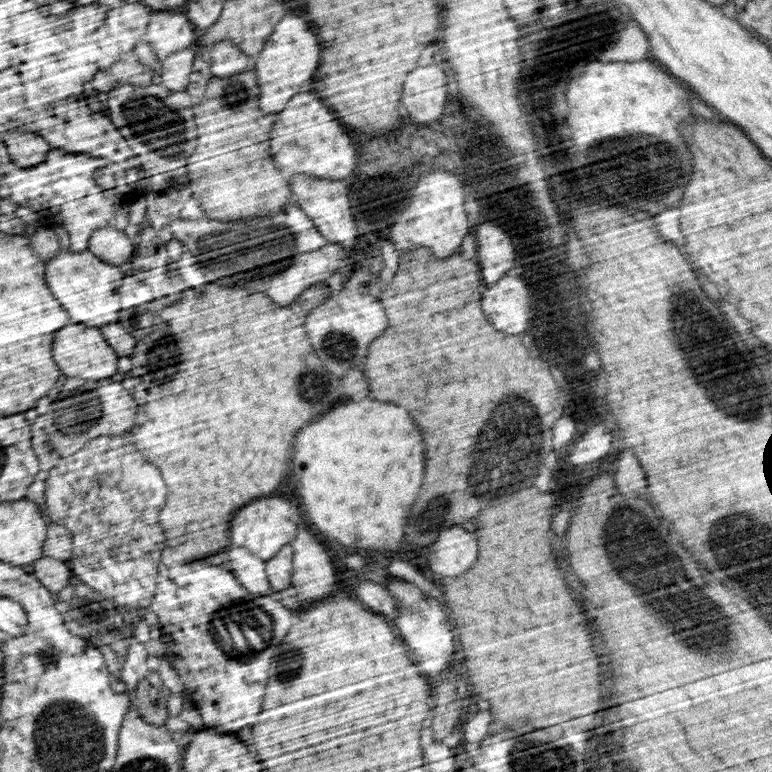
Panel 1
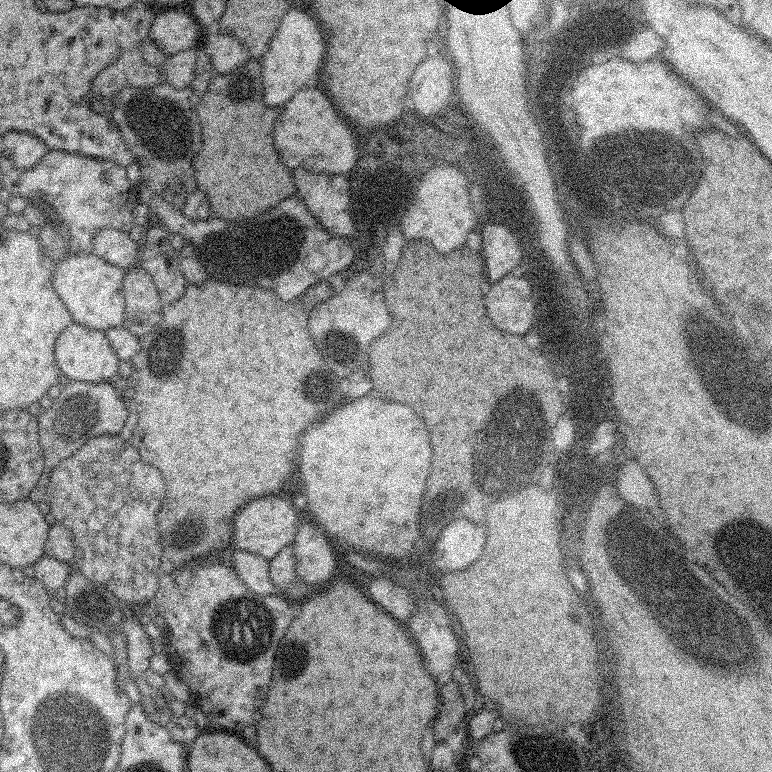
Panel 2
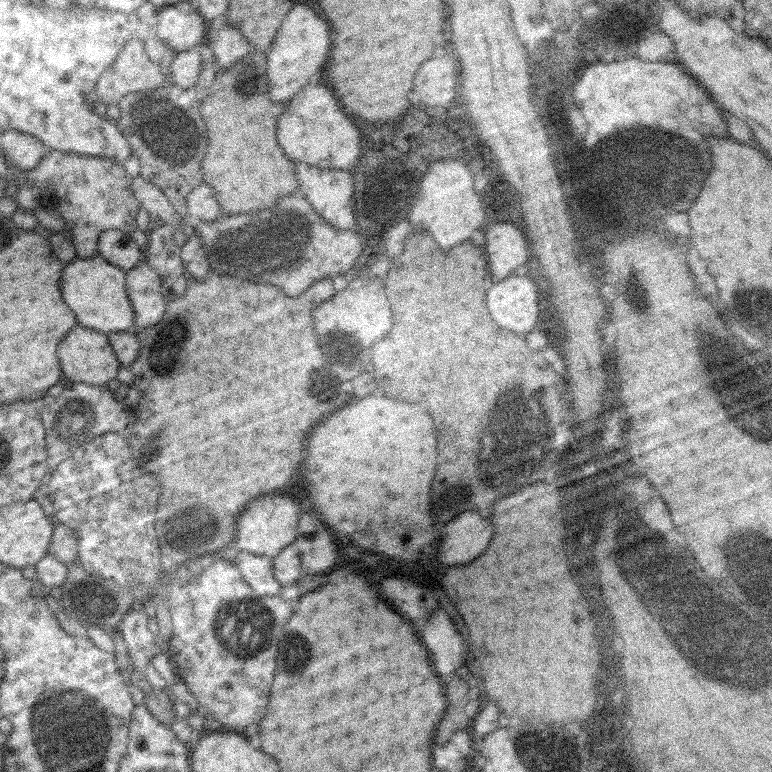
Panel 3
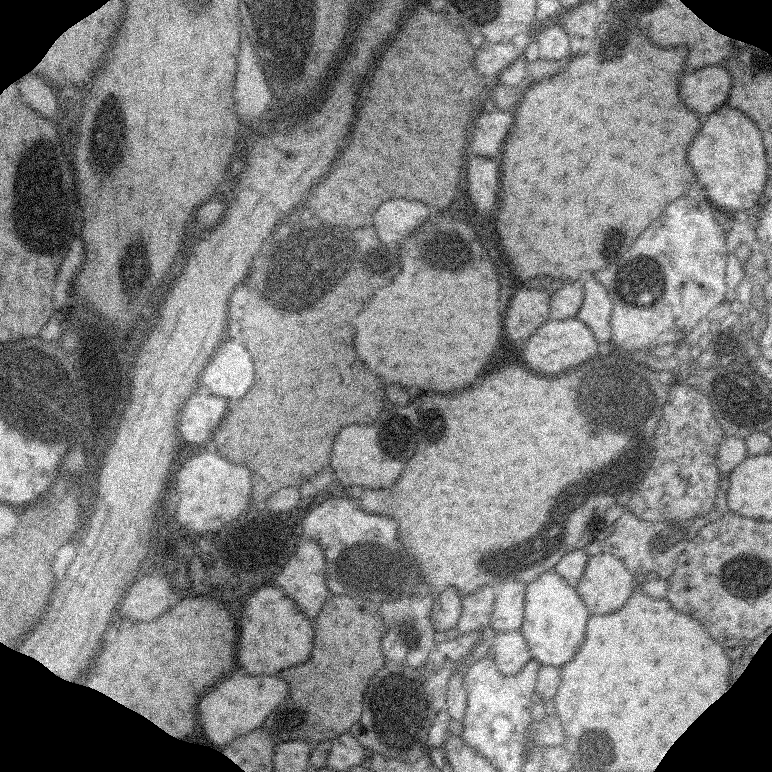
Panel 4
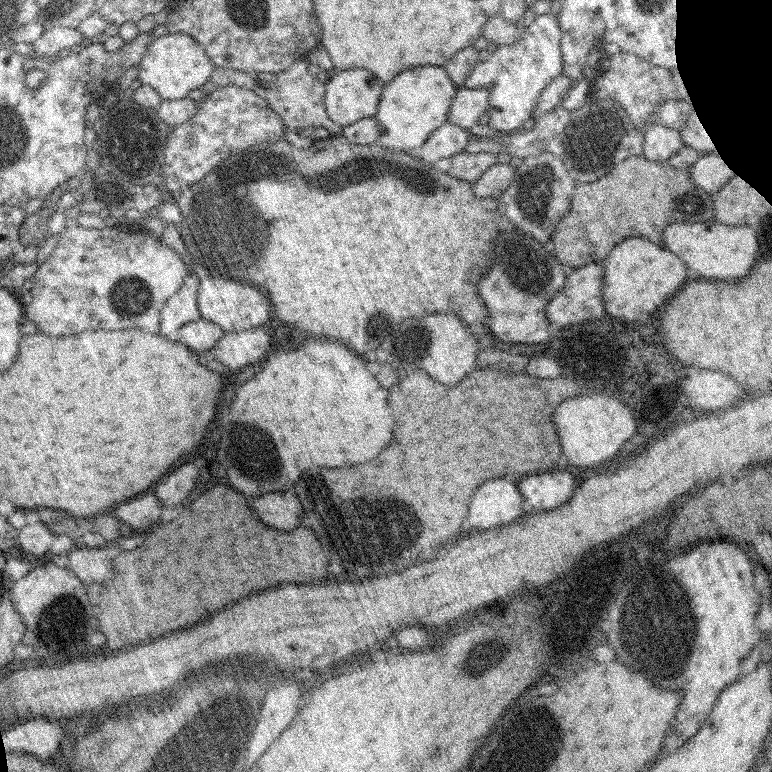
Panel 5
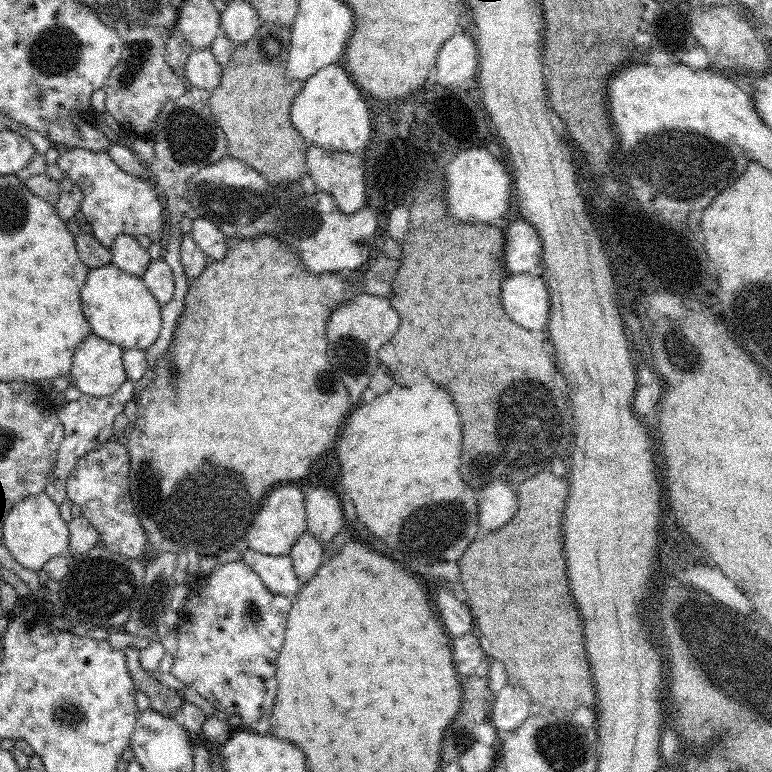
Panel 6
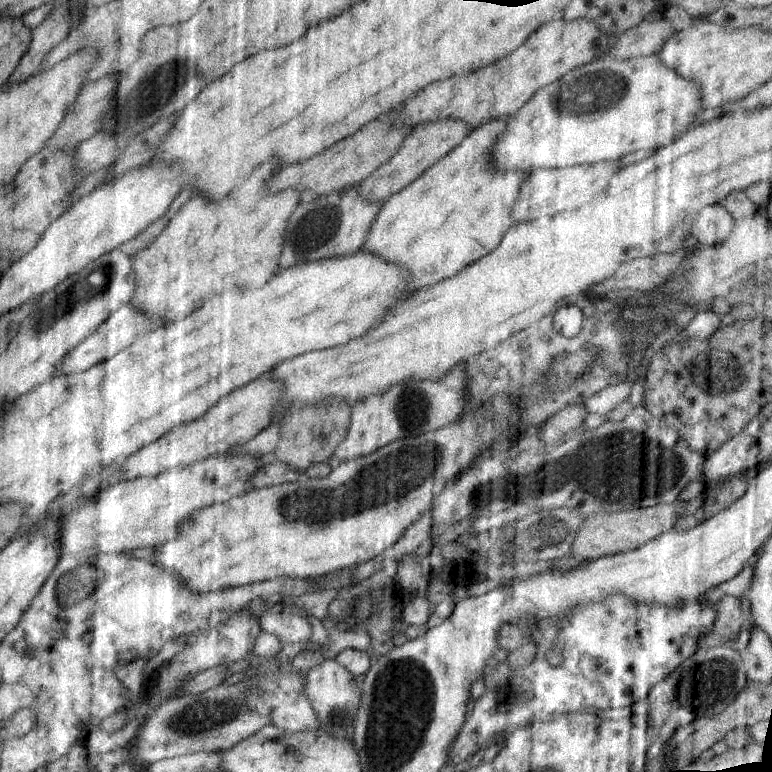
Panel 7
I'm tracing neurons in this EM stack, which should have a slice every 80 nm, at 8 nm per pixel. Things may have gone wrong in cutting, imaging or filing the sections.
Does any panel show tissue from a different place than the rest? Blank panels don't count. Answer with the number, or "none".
7

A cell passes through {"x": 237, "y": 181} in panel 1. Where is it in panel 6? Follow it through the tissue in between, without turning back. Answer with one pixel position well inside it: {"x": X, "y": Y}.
{"x": 252, "y": 105}

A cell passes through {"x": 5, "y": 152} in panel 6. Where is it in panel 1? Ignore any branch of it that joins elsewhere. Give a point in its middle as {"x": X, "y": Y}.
{"x": 26, "y": 149}

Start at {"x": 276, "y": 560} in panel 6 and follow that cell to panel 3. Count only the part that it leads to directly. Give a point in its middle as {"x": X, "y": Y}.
{"x": 257, "y": 571}

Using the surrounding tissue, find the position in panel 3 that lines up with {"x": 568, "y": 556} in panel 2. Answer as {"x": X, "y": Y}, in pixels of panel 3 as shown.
{"x": 568, "y": 556}

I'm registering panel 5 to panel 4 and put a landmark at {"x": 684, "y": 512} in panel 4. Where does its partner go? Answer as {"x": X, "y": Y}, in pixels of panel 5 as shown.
{"x": 246, "y": 94}

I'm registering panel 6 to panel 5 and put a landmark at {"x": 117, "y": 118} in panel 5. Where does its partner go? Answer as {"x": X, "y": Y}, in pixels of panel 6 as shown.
{"x": 72, "y": 599}

